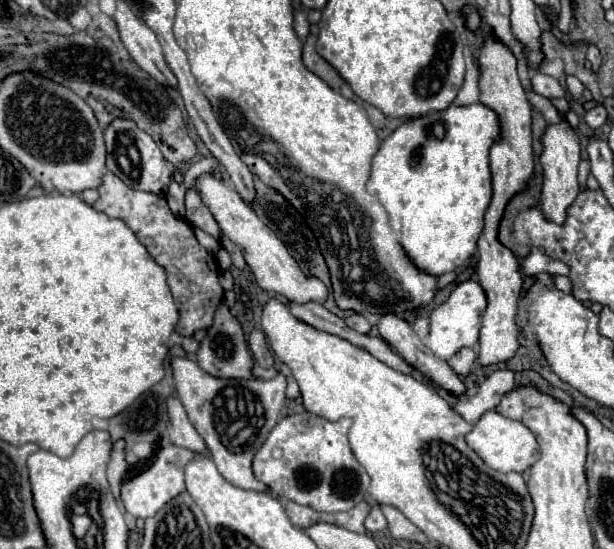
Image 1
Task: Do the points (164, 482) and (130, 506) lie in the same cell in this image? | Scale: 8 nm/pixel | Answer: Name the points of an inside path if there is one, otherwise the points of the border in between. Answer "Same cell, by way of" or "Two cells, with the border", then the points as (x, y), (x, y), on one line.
Same cell, by way of (144, 484)

